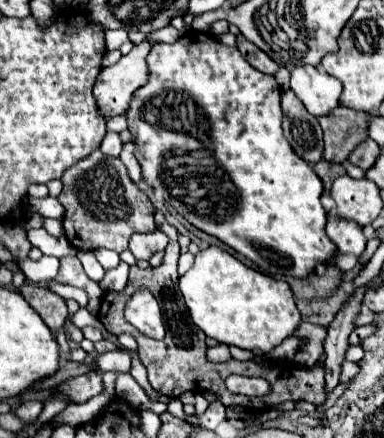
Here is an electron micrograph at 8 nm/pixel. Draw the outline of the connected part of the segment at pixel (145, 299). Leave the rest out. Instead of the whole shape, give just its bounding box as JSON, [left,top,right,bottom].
[125,290,165,340]

